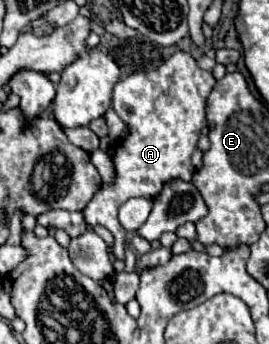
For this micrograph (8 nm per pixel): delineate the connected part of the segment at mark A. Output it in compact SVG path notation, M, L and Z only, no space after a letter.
M175 52L157 70L135 72L129 78L117 82L113 90L113 110L129 126L129 136L115 148L113 154L113 186L103 184L83 210L87 224L101 224L115 236L113 252L117 258L125 258L123 244L127 240L127 232L119 226L117 220L119 206L133 196L153 200L169 180L191 180L195 172L191 154L197 148L199 132L205 124L205 98L213 86L213 74L201 70L187 52Z

